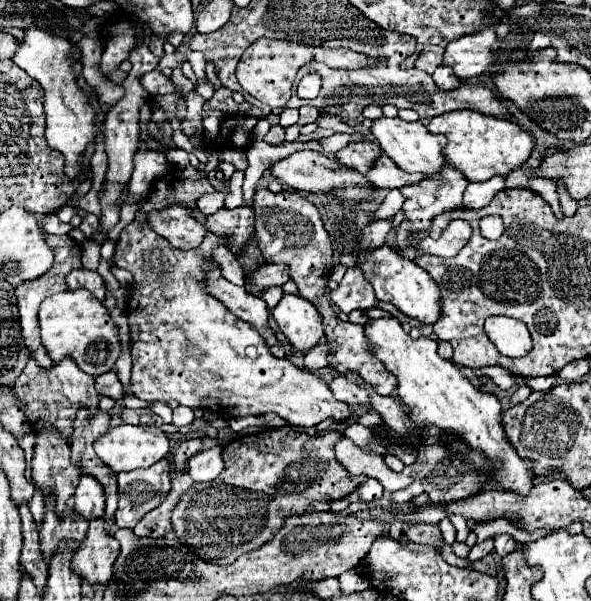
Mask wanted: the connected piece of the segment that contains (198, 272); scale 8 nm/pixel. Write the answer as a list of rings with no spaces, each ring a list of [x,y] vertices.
[[[191,165],[183,169],[173,169],[169,177],[161,179],[155,185],[149,199],[141,203],[141,209],[137,211],[133,223],[129,223],[119,235],[113,263],[133,273],[135,285],[131,287],[131,297],[137,301],[137,310],[135,310],[137,312],[130,312],[127,316],[130,327],[138,329],[138,335],[134,337],[133,349],[131,349],[131,357],[133,357],[131,385],[135,397],[143,401],[163,401],[163,403],[175,399],[179,405],[187,405],[193,409],[197,407],[209,409],[225,419],[233,419],[241,415],[277,413],[289,425],[305,427],[305,429],[315,427],[327,417],[335,421],[349,419],[351,417],[349,405],[337,401],[317,373],[309,373],[305,369],[295,367],[287,359],[277,359],[275,355],[271,355],[263,337],[249,323],[237,319],[219,299],[207,293],[207,273],[213,267],[219,267],[213,261],[213,251],[219,245],[227,245],[225,237],[207,233],[199,247],[181,251],[169,245],[167,239],[155,237],[155,231],[149,229],[149,225],[145,223],[145,215],[151,209],[161,209],[173,201],[187,201],[189,205],[195,205],[193,201],[197,201],[203,193],[213,193],[213,191],[215,187],[211,185],[209,177],[203,171],[197,171]]]

